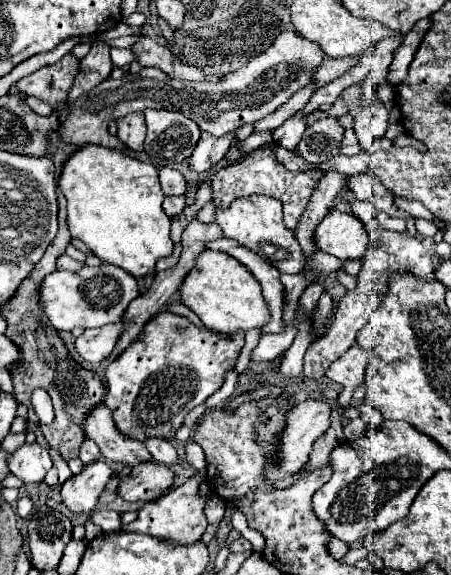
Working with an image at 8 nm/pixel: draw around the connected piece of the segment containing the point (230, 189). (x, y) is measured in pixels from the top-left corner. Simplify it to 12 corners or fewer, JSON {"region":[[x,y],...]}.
{"region":[[260,150],[212,178],[220,208],[250,194],[284,206],[298,226],[316,180]]}

